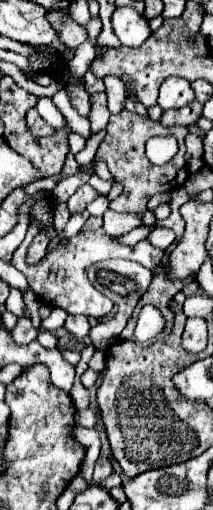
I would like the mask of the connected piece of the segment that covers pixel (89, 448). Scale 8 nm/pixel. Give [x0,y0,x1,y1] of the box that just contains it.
[74,427,100,487]

